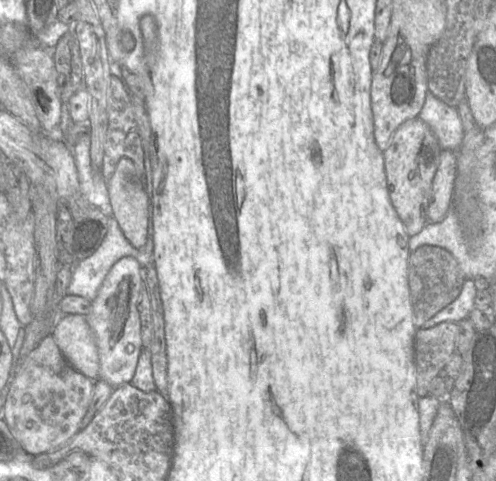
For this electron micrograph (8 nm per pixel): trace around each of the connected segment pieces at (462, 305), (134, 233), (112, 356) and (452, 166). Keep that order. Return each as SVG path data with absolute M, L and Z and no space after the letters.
M466 279L458 297L432 318L423 324L421 329L427 329L442 322L458 323L467 318L471 310L475 307L474 300L477 294L474 279Z
M128 158L120 159L119 162L117 163L117 166L115 168L115 171L114 171L113 175L111 176L110 179L107 180L106 184L107 184L110 204L111 204L112 212L113 212L112 217L118 222L119 227L120 227L121 231L123 232L124 236L126 237L126 239L131 243L131 245L133 245L137 249L146 248L149 243L152 243L152 253L153 253L153 227L151 226L151 228L148 228L148 222L149 222L149 193L146 191L144 180L139 176L134 162L130 159L128 159Z
M123 257L111 268L86 316L99 355L99 379L113 388L130 383L143 349L139 301L143 290L143 267L133 257Z
M442 150L440 163L432 182L428 207L429 222L442 221L455 207L457 178L457 152Z

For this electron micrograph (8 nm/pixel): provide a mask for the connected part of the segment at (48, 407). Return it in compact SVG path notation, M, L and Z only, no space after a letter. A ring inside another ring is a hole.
M52 334L46 335L36 348L24 359L20 359L4 399L1 418L23 450L32 456L49 452L67 442L79 431L94 389L94 381L76 371L63 356Z

